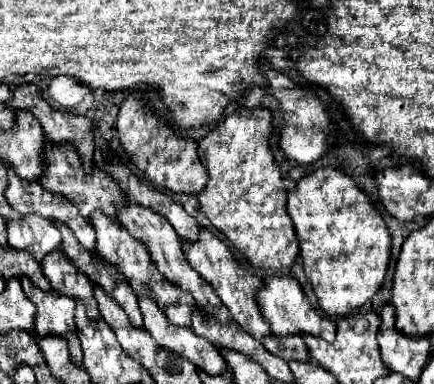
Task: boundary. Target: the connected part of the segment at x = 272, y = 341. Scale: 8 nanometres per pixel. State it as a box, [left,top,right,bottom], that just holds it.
[261,336,311,362]

